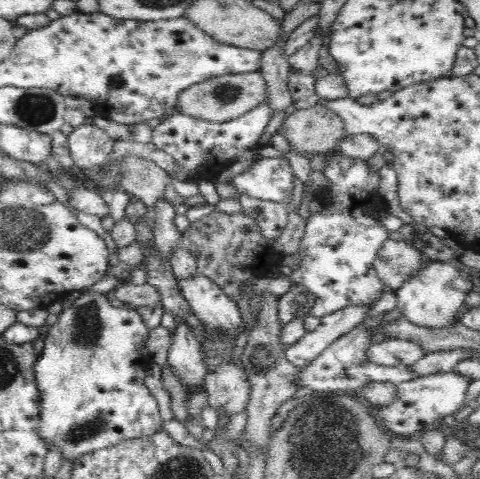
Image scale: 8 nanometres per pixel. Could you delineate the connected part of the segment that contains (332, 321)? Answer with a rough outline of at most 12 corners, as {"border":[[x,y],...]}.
{"border":[[372,305],[320,317],[319,326],[284,351],[297,367],[366,320]]}

